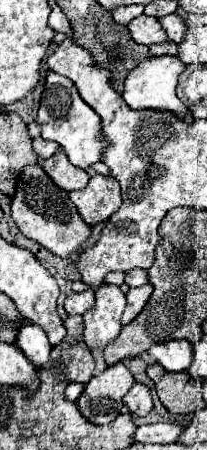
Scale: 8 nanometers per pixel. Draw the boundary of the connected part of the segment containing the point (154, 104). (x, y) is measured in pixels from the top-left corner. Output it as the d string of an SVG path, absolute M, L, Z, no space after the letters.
M152 57L146 59L144 65L138 65L132 69L126 77L124 85L124 101L128 103L130 109L160 109L160 111L170 111L178 119L184 119L188 113L188 107L176 97L176 85L180 73L186 69L186 65L178 57Z

